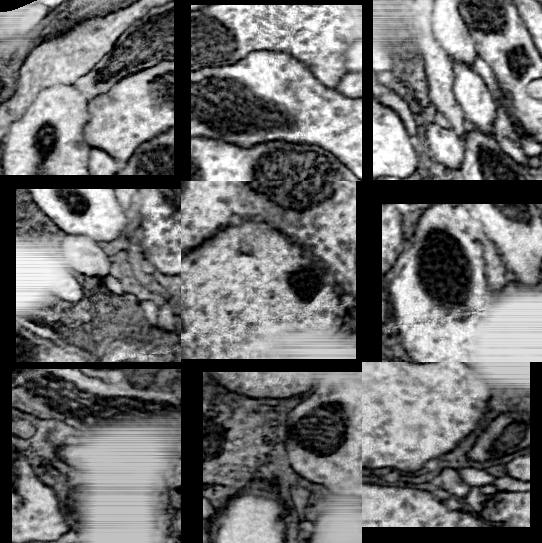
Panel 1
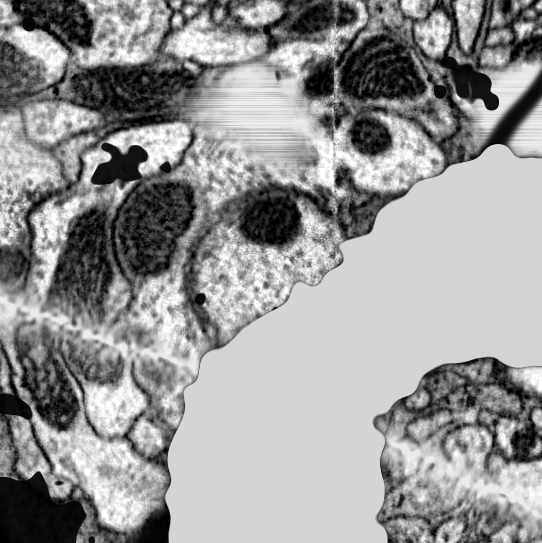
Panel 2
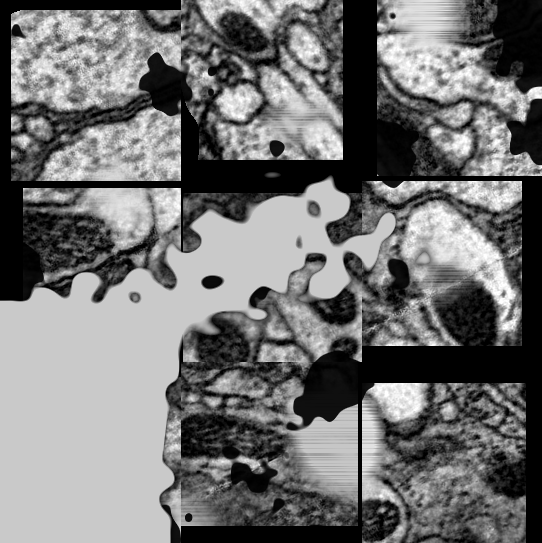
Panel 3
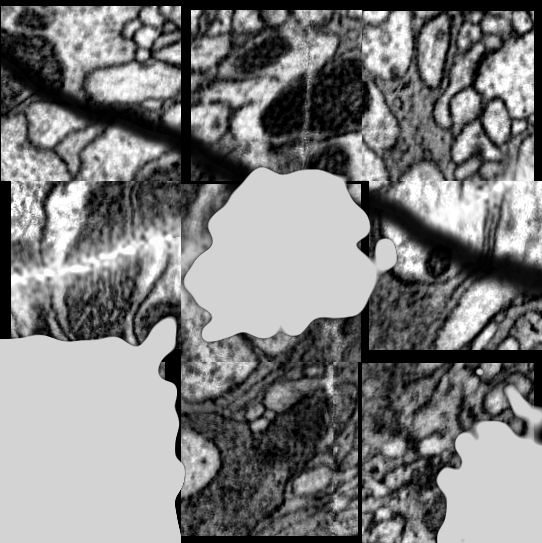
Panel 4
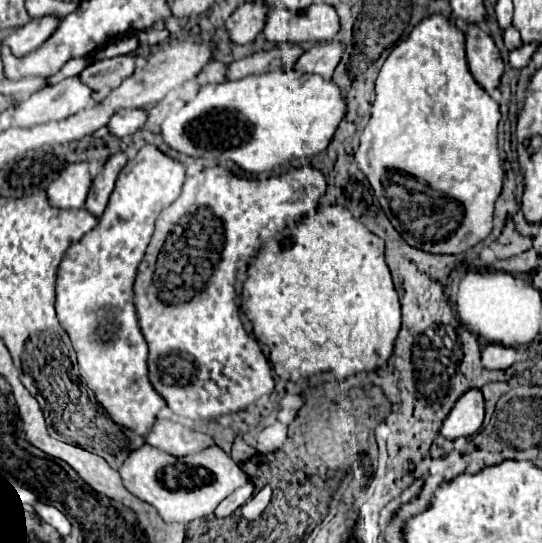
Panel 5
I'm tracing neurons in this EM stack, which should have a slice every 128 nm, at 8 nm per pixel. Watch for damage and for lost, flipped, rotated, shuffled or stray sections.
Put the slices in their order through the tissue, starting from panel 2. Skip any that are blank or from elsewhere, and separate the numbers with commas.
2, 4, 3, 1, 5

